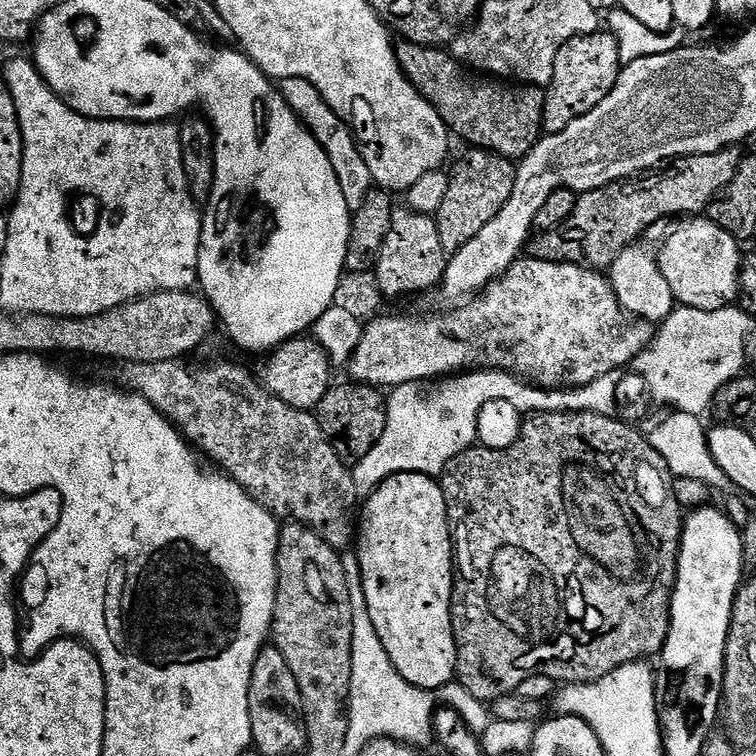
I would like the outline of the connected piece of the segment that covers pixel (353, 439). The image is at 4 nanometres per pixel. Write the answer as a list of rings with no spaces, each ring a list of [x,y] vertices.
[[[347,383],[333,386],[326,398],[322,398],[320,405],[314,409],[314,415],[341,459],[358,462],[366,458],[366,454],[370,454],[370,450],[374,450],[382,438],[388,421],[388,402],[385,393],[371,384]]]

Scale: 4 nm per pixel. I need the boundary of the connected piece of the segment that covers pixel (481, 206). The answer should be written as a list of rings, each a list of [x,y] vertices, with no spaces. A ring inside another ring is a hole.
[[[468,150],[468,153],[450,168],[446,198],[434,216],[445,249],[455,250],[470,242],[470,238],[474,238],[474,234],[478,234],[488,222],[493,221],[506,206],[506,202],[510,202],[510,196],[514,194],[516,169],[517,165],[505,156],[483,150]]]

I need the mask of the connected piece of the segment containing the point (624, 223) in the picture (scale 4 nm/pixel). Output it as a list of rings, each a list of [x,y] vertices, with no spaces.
[[[733,146],[720,152],[686,156],[663,170],[579,193],[570,223],[555,232],[533,235],[526,249],[527,255],[533,260],[580,264],[597,270],[611,269],[618,256],[637,243],[643,232],[650,231],[667,216],[692,218],[707,213],[720,191],[734,182],[745,158],[745,153],[740,151],[739,147]]]

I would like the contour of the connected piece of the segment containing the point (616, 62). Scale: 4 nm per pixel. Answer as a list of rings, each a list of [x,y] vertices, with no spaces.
[[[601,30],[566,42],[566,46],[558,50],[554,78],[546,88],[545,133],[566,130],[570,122],[590,114],[590,110],[598,107],[612,93],[621,71],[620,47],[611,32]]]

